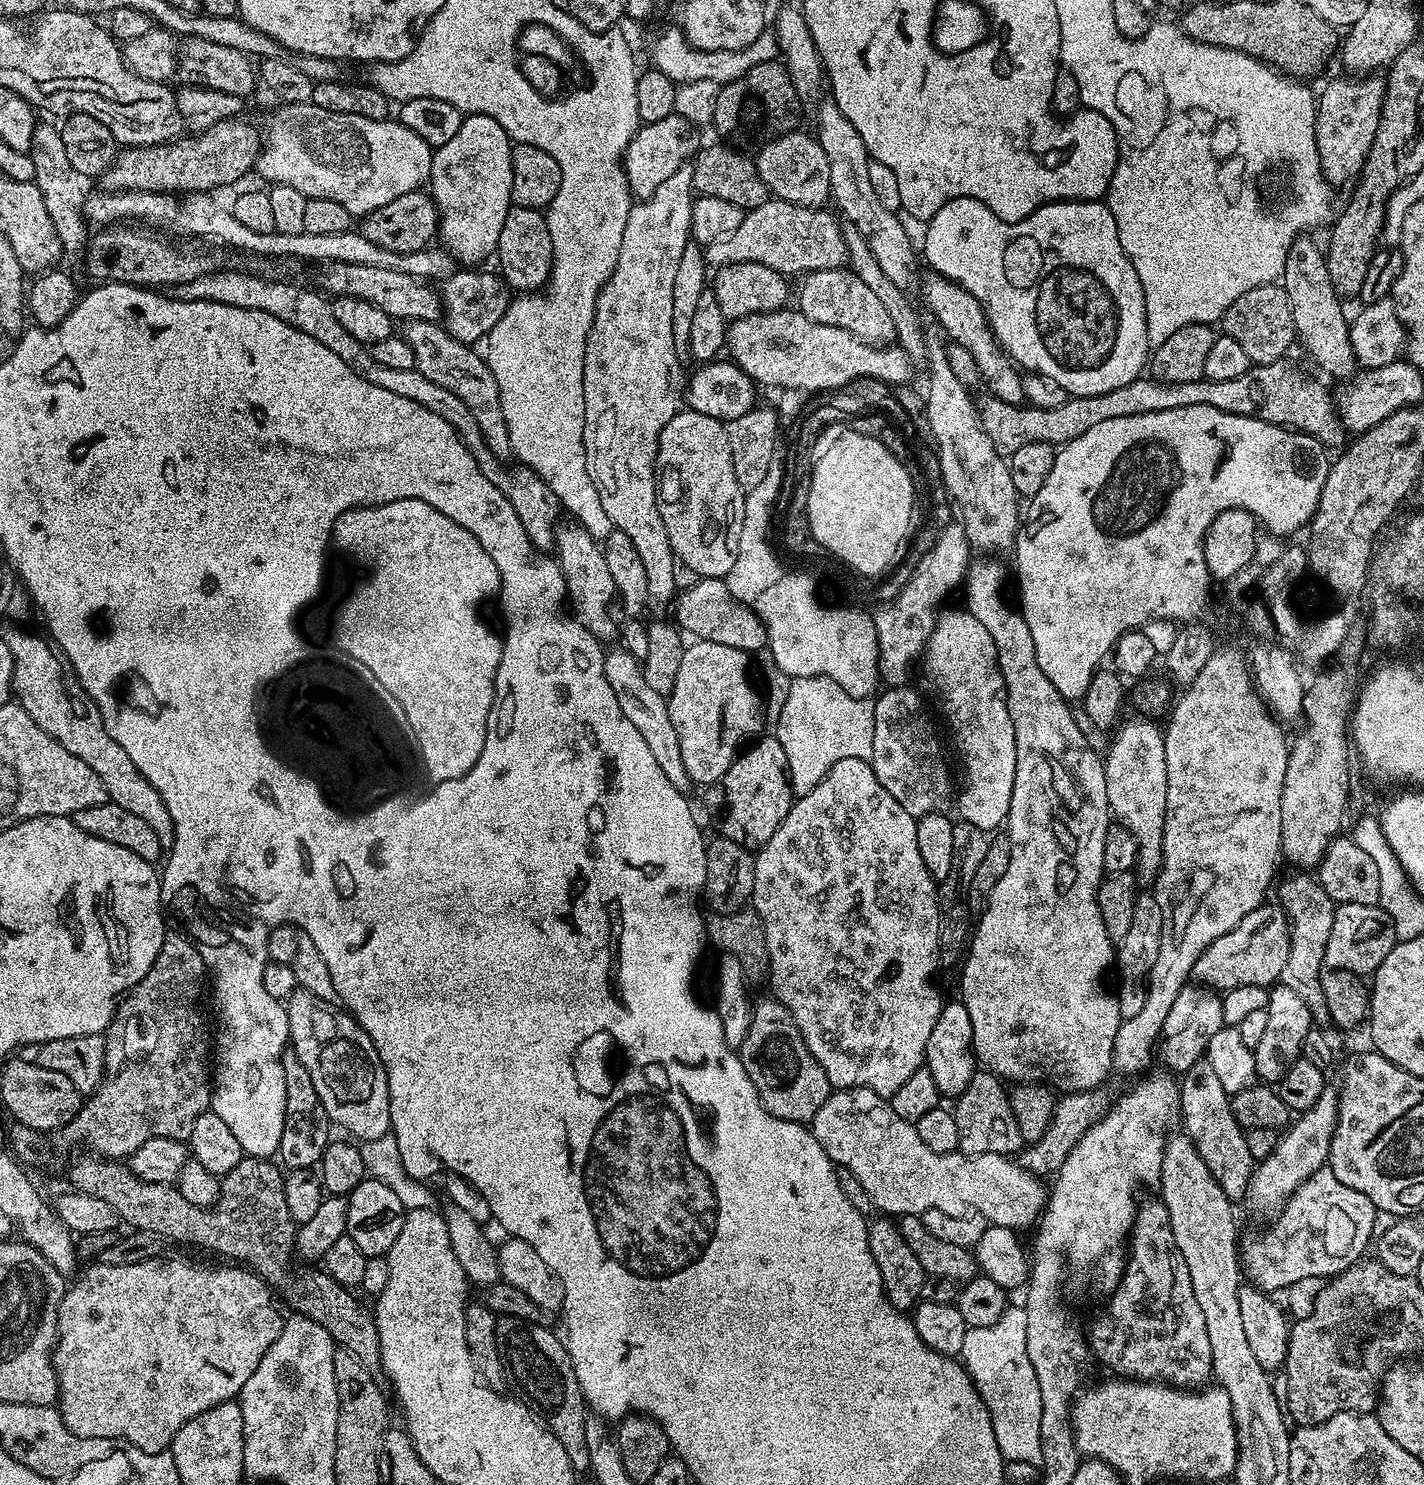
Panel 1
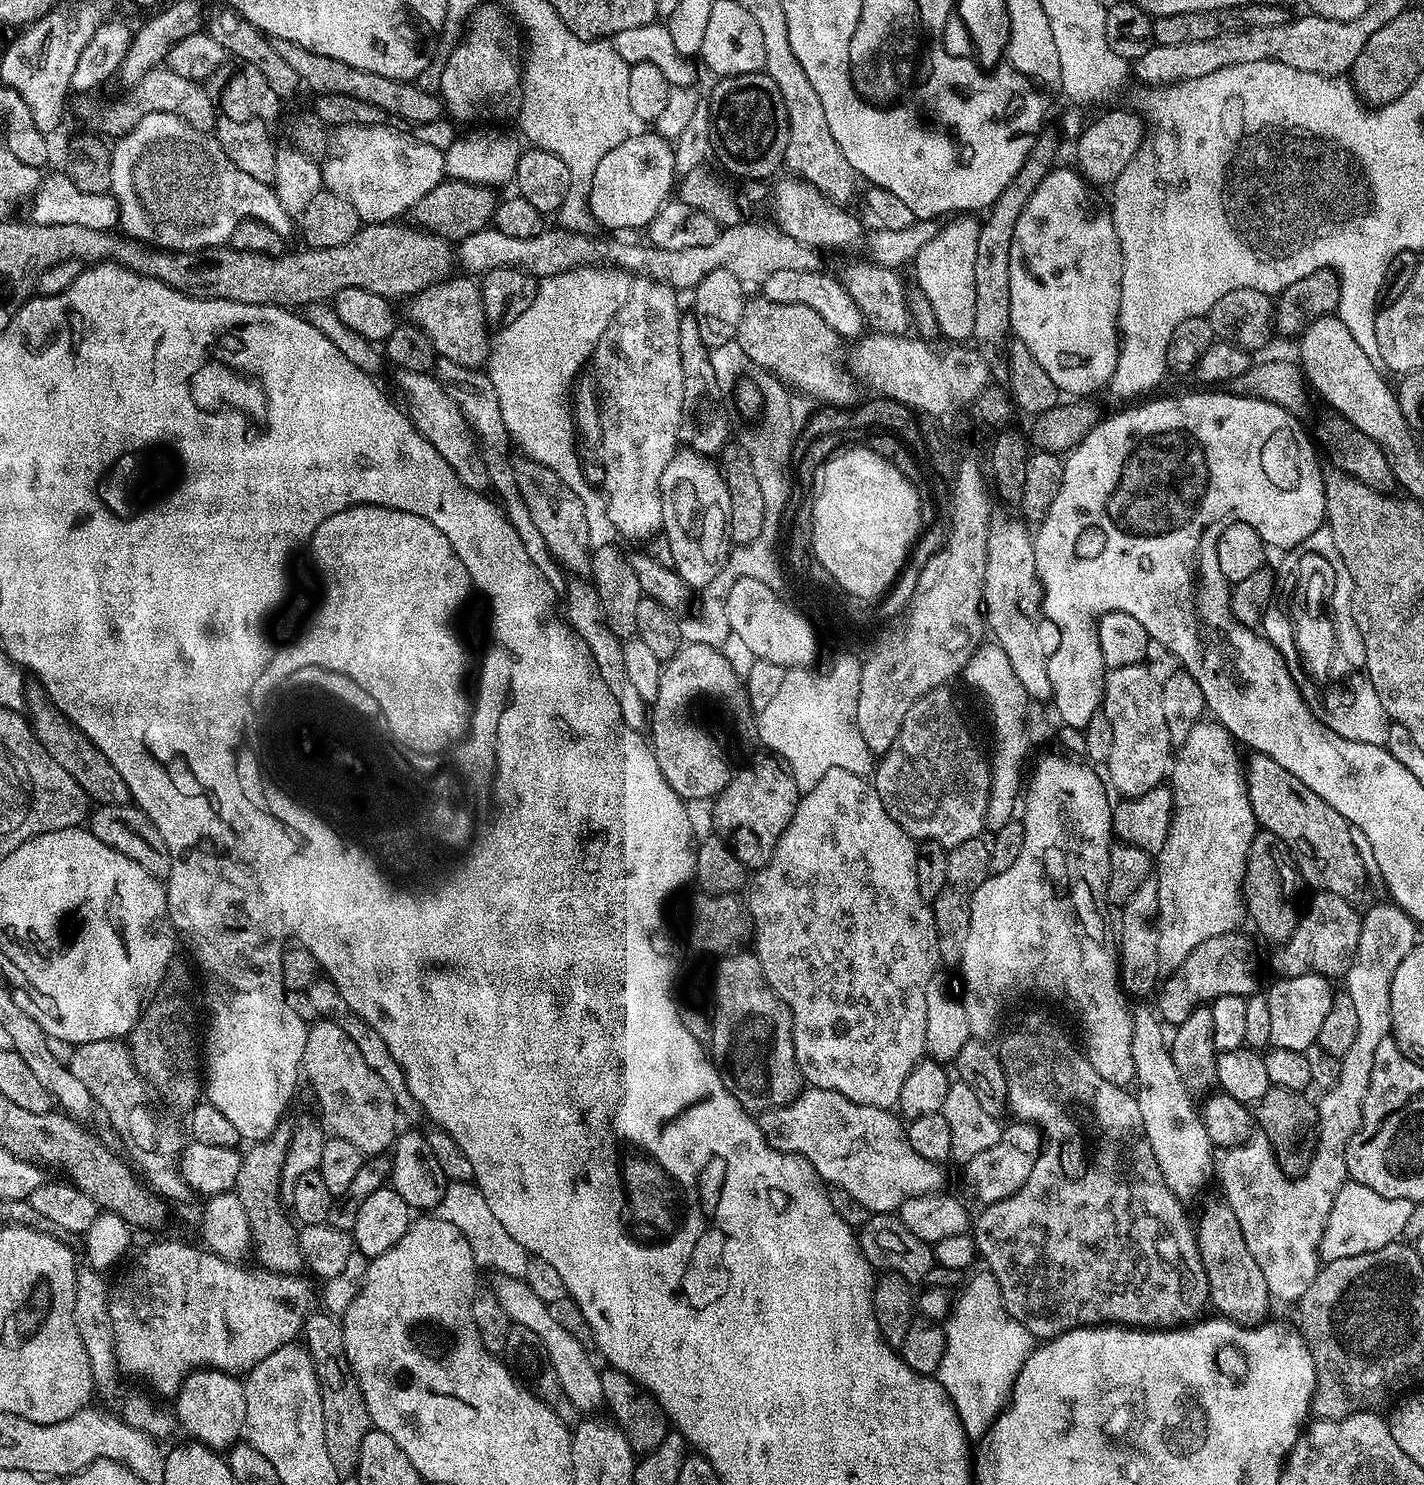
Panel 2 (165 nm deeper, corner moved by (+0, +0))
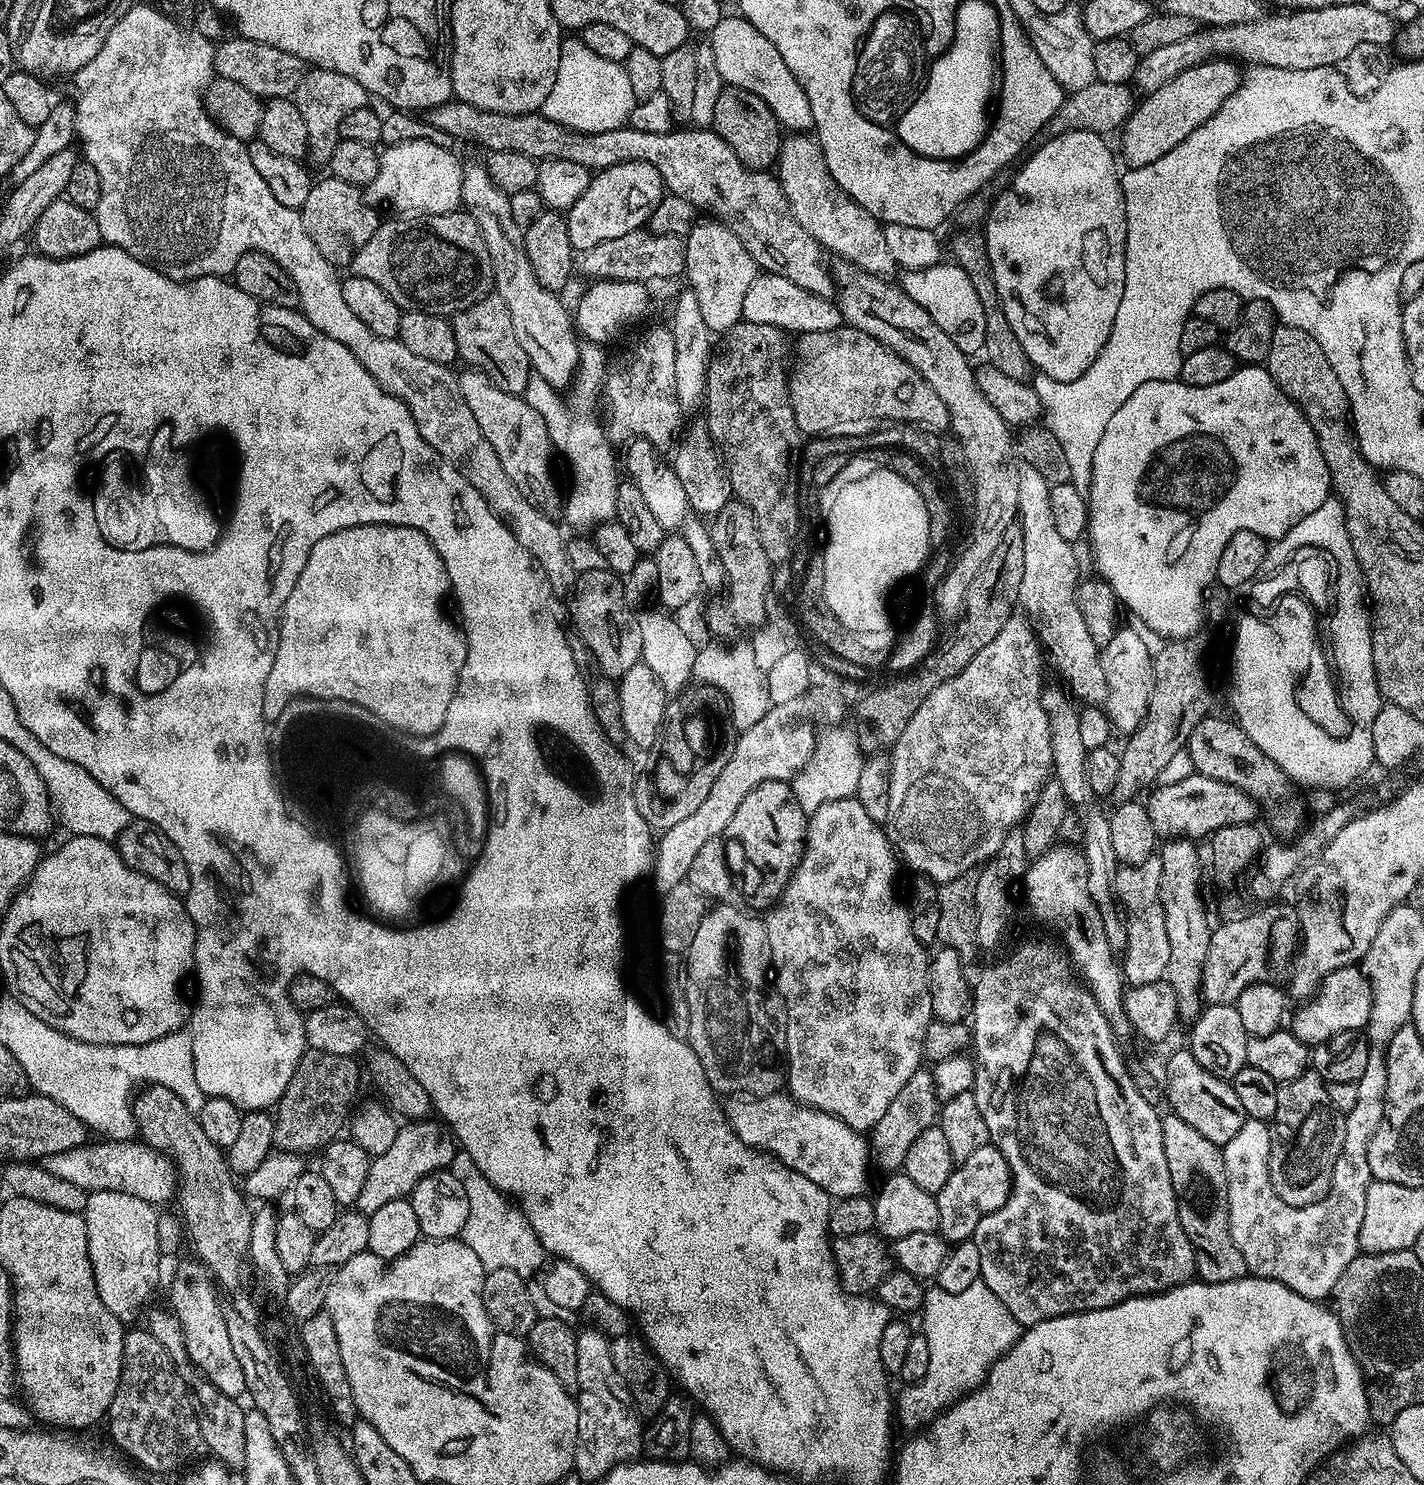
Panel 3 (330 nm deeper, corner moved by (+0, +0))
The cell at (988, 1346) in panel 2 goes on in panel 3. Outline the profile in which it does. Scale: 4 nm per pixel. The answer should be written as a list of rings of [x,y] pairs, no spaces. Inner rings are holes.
[[[982,1282],[962,1290],[962,1294],[946,1294],[946,1290],[929,1287],[924,1298],[922,1316],[922,1334],[926,1338],[926,1346],[930,1346],[930,1367],[926,1369],[926,1378],[916,1384],[901,1387],[901,1392],[898,1392],[898,1420],[908,1428],[931,1424],[939,1413],[979,1388],[988,1376],[988,1371],[1020,1340],[1022,1331],[1022,1325],[1016,1321],[1014,1314],[1010,1314],[1010,1310],[1006,1310],[1006,1306],[998,1302],[998,1294],[994,1294],[994,1290],[990,1290]]]

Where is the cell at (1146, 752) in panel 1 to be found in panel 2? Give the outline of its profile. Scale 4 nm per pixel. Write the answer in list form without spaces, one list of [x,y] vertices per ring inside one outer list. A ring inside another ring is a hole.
[[[1147,663],[1118,666],[1104,678],[1102,715],[1114,729],[1114,742],[1106,761],[1107,779],[1110,784],[1112,779],[1111,787],[1116,787],[1124,798],[1141,796],[1146,790],[1161,787],[1169,779],[1174,763],[1174,747],[1162,710],[1162,680],[1151,671],[1153,669]]]

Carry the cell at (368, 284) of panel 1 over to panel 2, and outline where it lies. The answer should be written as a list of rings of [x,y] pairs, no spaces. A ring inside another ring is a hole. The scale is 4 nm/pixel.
[[[464,274],[458,276],[443,280],[441,284],[430,286],[411,297],[410,320],[430,338],[437,357],[464,367],[479,369],[487,365],[494,343],[493,337],[488,337],[490,321],[484,312],[484,293],[481,285],[472,281],[475,279]]]

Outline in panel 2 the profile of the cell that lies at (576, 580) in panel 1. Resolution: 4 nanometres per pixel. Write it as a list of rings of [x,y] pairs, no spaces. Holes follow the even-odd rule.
[[[513,459],[512,466],[530,518],[538,526],[553,558],[567,569],[573,568],[576,571],[573,573],[583,573],[580,571],[583,568],[585,571],[590,564],[590,530],[586,526],[586,510],[582,506],[582,498],[578,498],[578,494],[574,494],[574,490],[570,490],[570,486],[566,486],[558,474],[554,474],[554,470],[532,459],[521,459]]]

